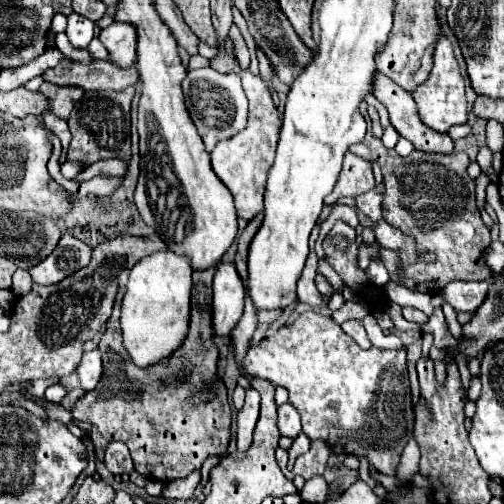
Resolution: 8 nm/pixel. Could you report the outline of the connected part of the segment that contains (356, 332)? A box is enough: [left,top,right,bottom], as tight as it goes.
[340,319,372,349]

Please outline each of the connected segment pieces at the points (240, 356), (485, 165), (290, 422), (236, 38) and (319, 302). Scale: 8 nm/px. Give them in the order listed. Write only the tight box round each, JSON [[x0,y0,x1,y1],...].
[[232,295,258,369],[476,145,498,182],[278,403,302,437],[229,24,251,69],[298,249,328,309]]

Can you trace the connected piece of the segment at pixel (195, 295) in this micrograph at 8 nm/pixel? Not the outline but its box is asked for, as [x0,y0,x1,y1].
[70,267,230,481]

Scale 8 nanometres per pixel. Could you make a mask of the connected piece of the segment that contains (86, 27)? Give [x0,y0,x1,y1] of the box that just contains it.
[66,13,94,49]

